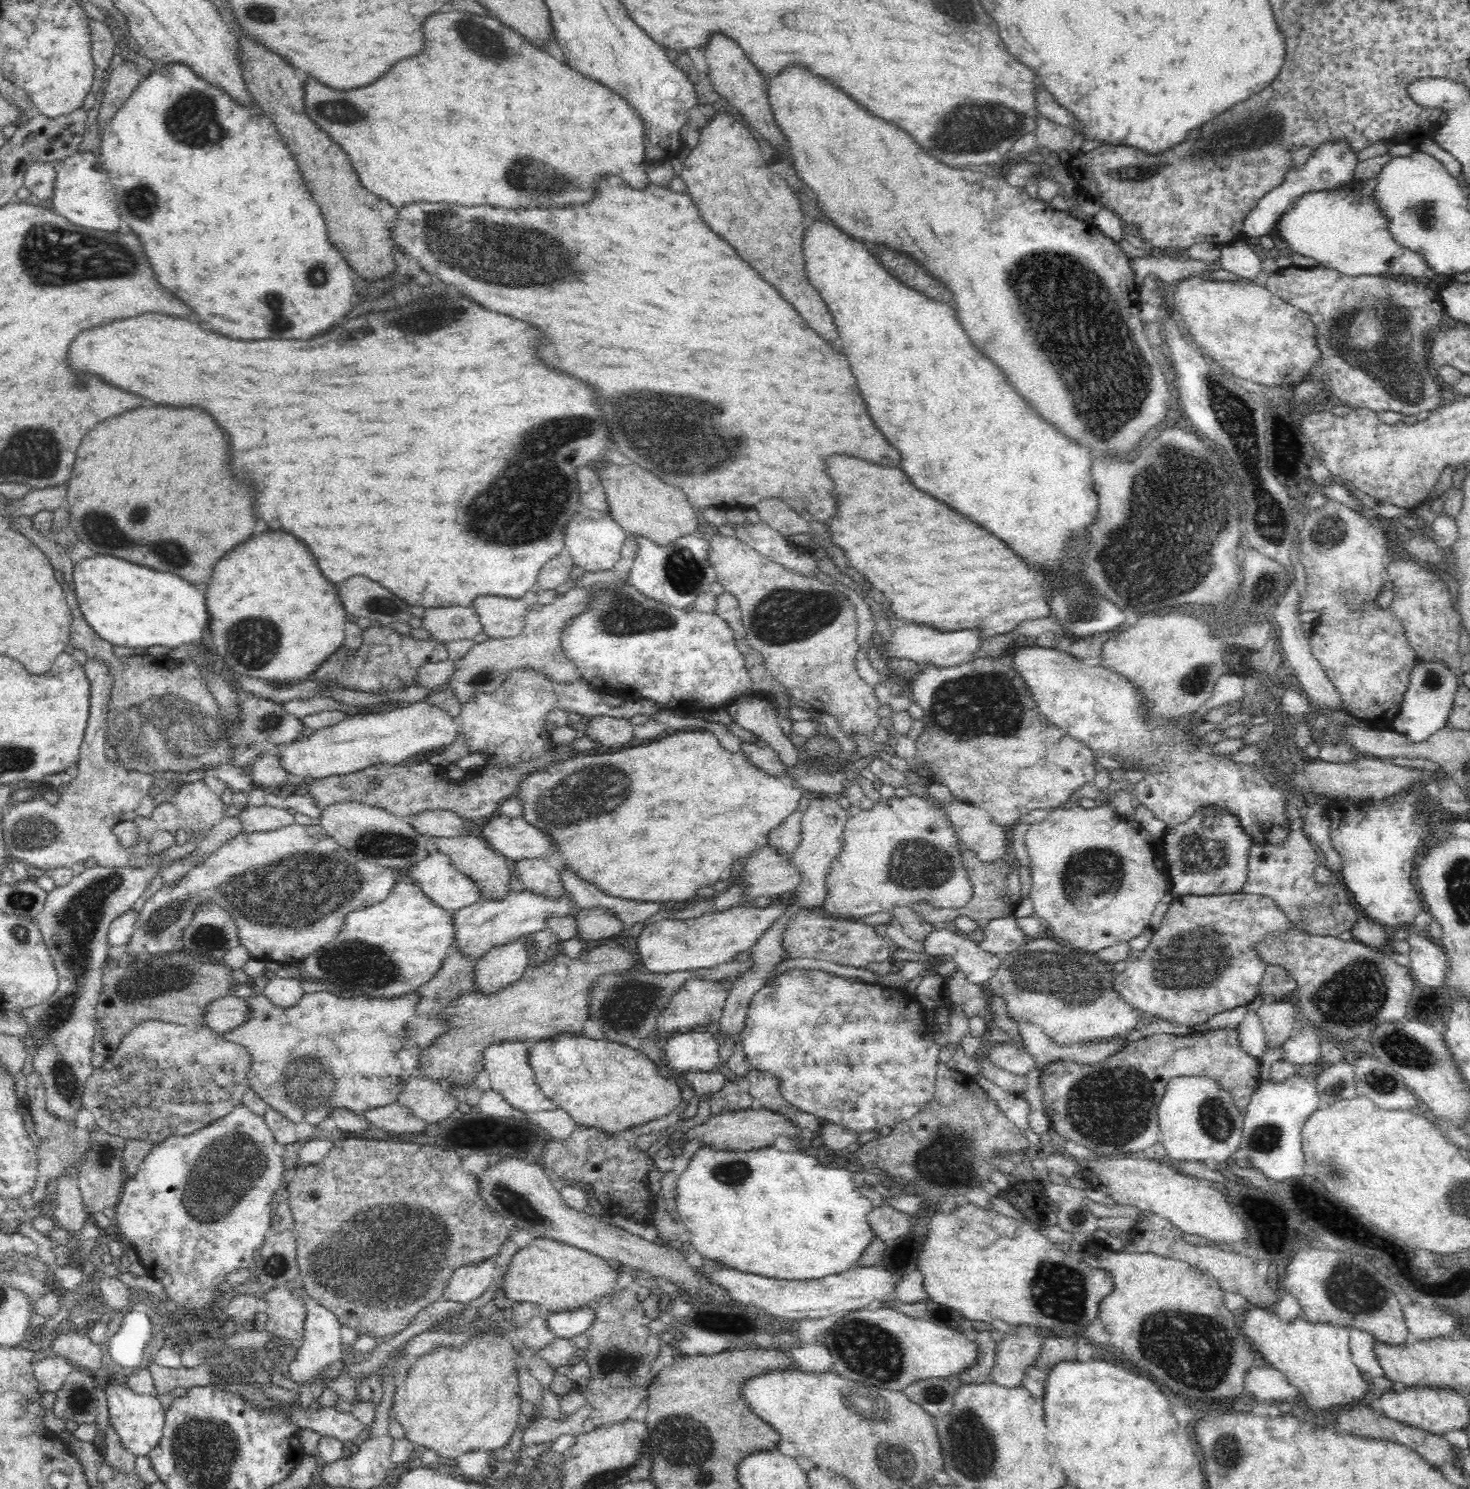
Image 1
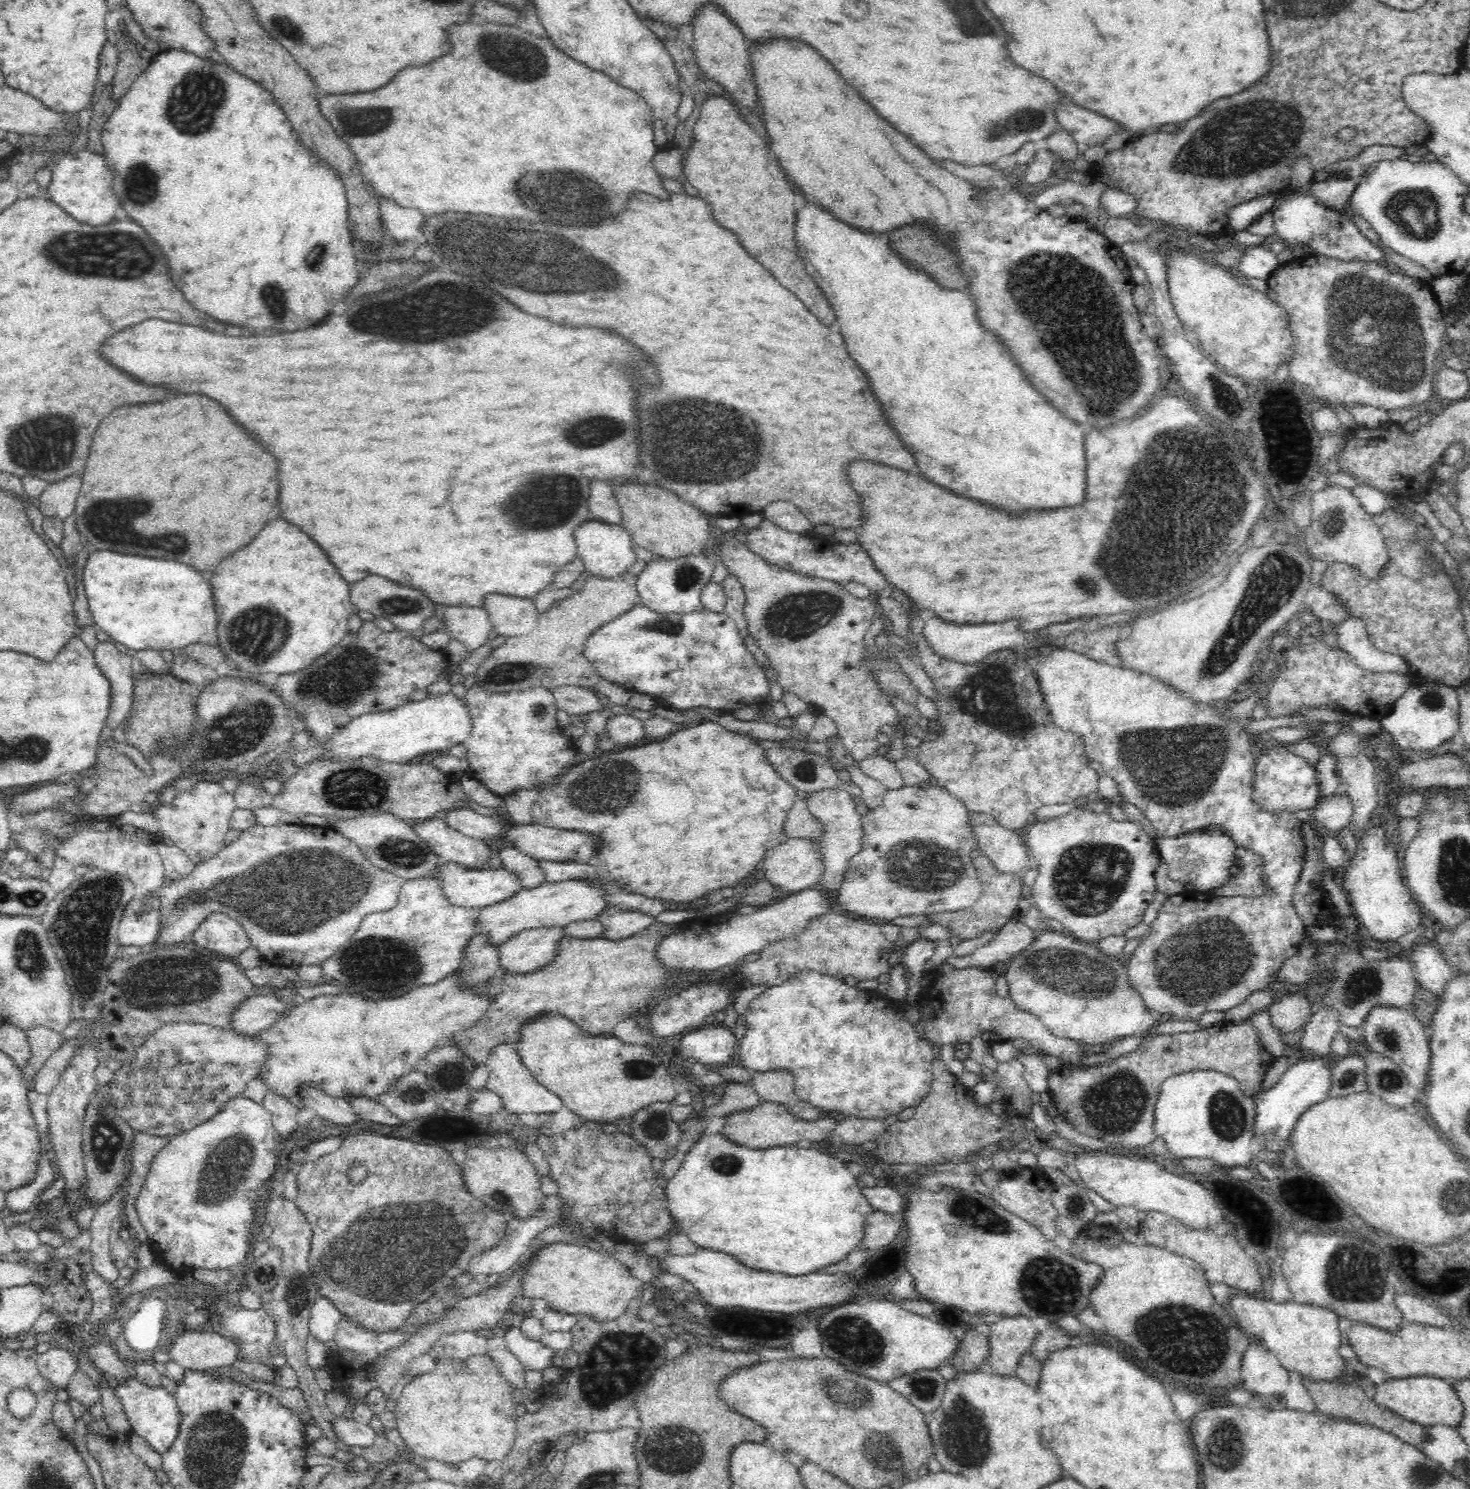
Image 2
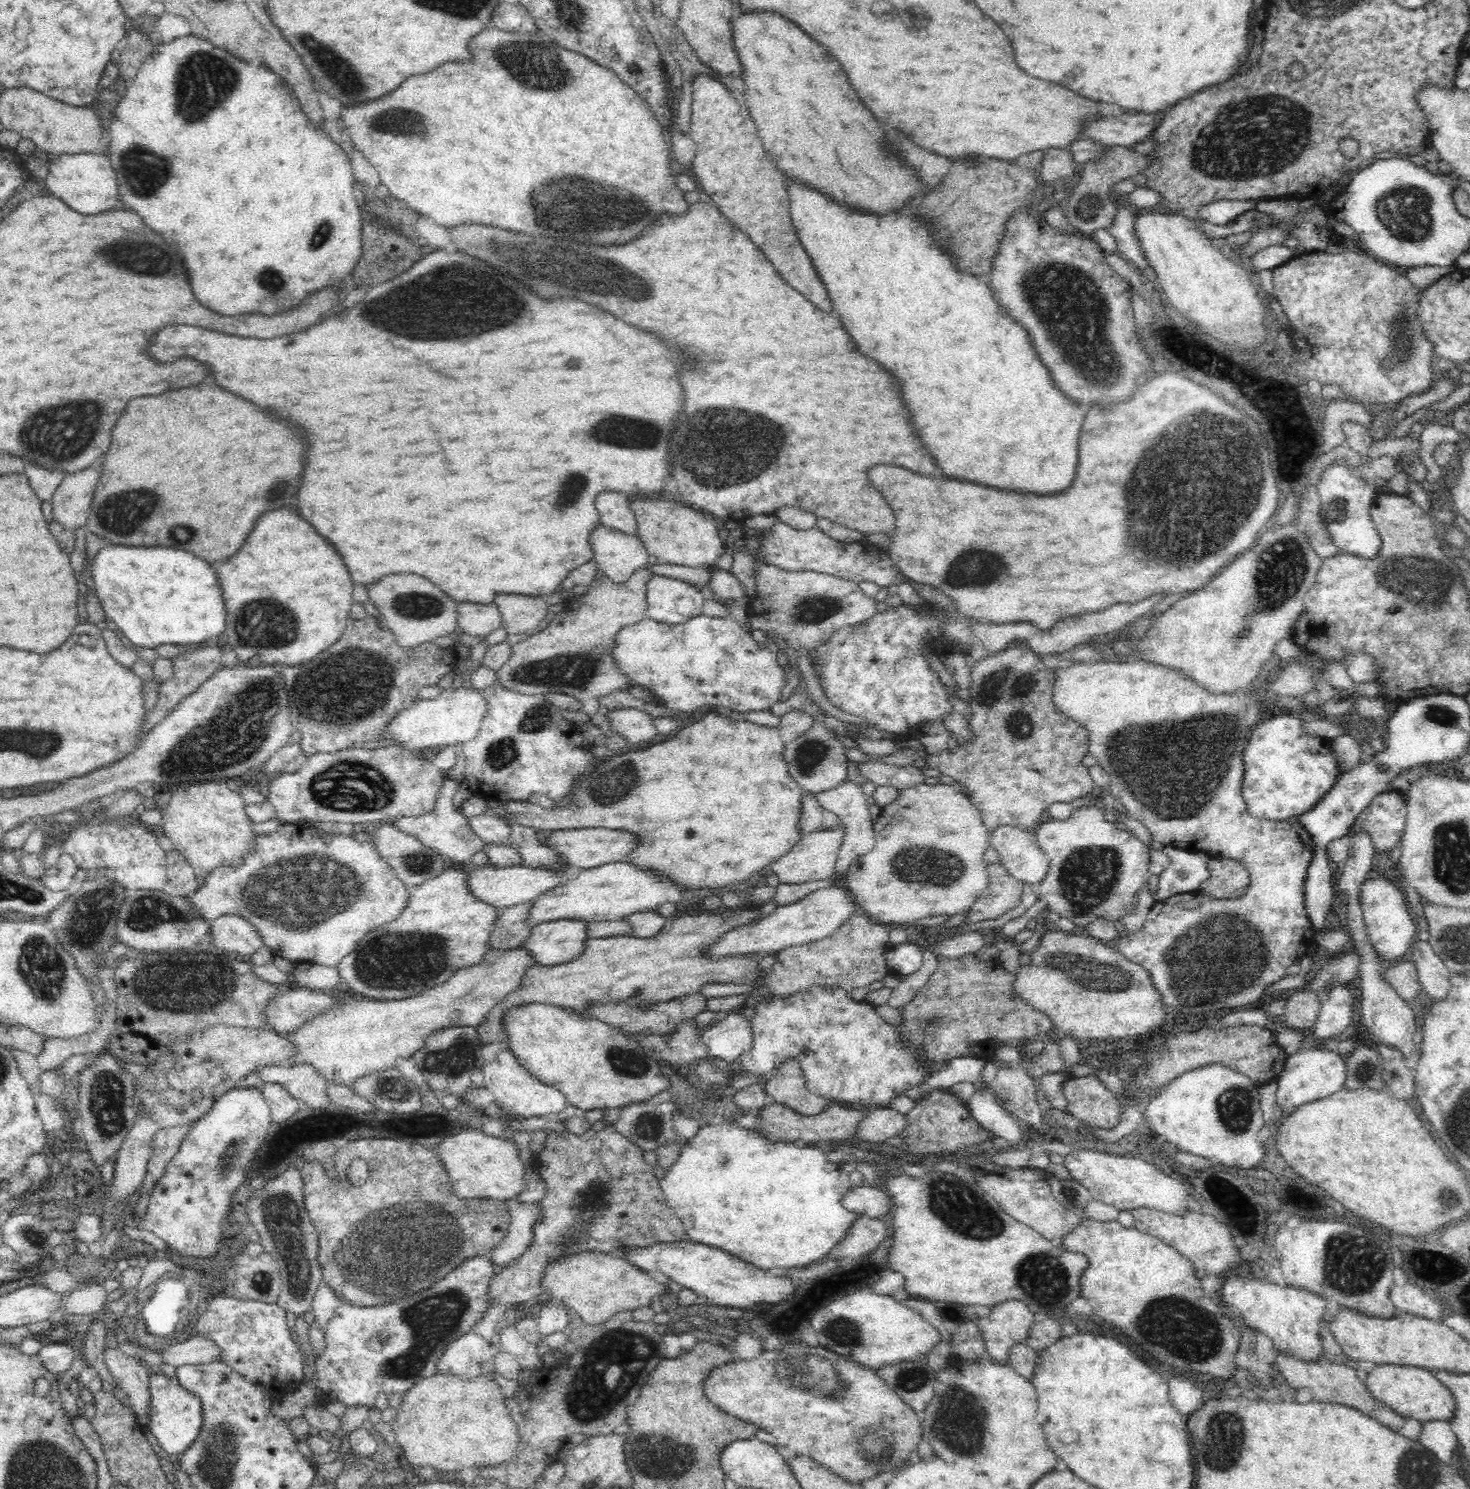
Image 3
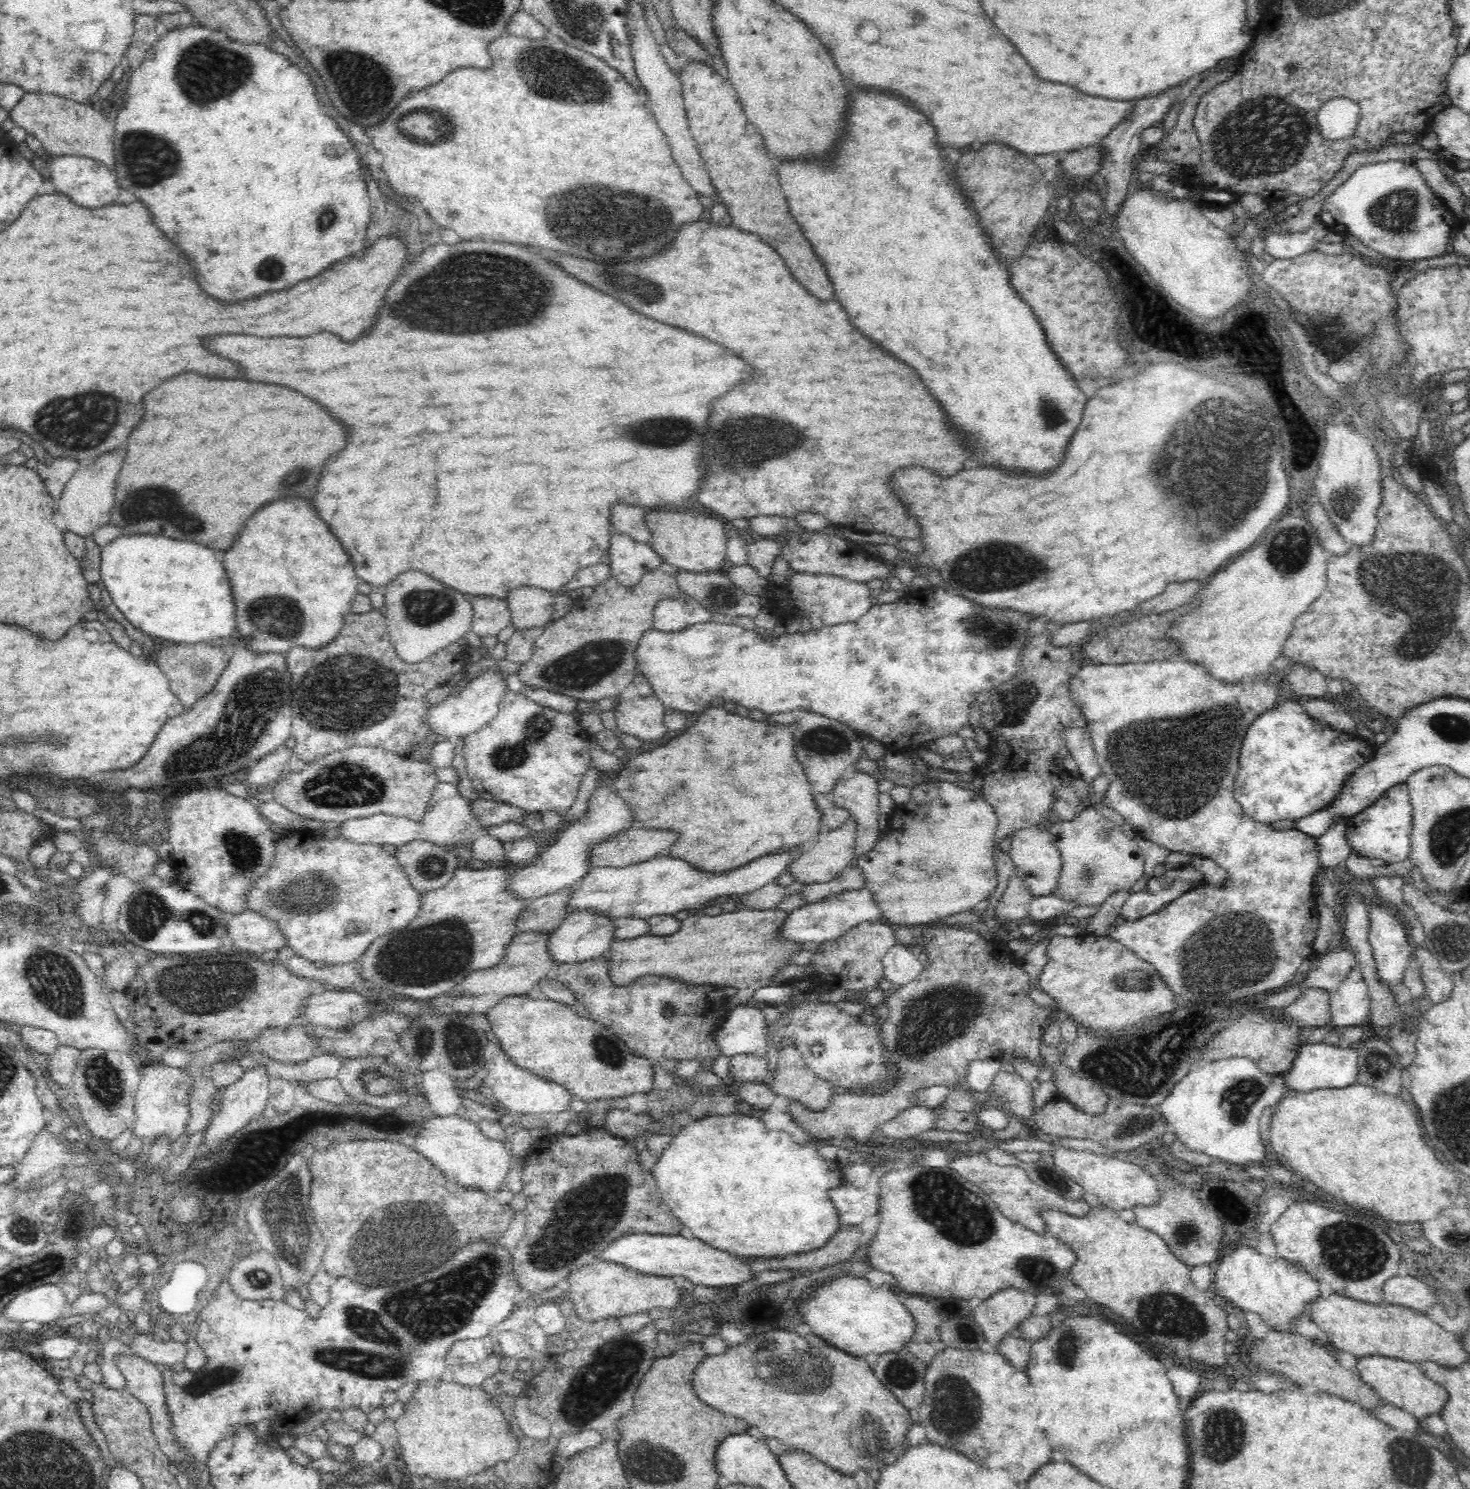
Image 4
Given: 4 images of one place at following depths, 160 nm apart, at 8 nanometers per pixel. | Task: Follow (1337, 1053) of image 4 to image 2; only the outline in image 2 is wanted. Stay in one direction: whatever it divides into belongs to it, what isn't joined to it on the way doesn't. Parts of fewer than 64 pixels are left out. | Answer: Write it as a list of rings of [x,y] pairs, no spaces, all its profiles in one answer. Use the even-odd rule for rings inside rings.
[[[1305,1055],[1304,1058],[1298,1060],[1298,1063],[1284,1072],[1276,1086],[1254,1096],[1254,1101],[1256,1101],[1254,1132],[1263,1134],[1260,1135],[1263,1149],[1281,1153],[1287,1147],[1291,1148],[1289,1141],[1298,1117],[1313,1104],[1329,1097],[1330,1086],[1332,1086],[1332,1064],[1331,1057]]]

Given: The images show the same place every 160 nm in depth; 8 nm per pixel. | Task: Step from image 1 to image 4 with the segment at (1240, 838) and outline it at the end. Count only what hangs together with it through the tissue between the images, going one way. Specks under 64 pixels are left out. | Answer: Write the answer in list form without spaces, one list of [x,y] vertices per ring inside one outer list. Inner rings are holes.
[[[1182,864],[1163,876],[1152,877],[1141,892],[1132,893],[1122,905],[1119,917],[1129,922],[1141,920],[1204,882],[1204,875],[1196,866]]]

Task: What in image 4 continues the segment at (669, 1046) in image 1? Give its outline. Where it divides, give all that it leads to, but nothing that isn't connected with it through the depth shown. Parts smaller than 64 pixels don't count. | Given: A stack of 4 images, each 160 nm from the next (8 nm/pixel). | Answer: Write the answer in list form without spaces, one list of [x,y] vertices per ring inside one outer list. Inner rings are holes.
[[[752,1004],[734,1007],[722,1025],[714,1032],[714,1041],[720,1045],[720,1056],[768,1054],[768,1021],[762,1010]]]

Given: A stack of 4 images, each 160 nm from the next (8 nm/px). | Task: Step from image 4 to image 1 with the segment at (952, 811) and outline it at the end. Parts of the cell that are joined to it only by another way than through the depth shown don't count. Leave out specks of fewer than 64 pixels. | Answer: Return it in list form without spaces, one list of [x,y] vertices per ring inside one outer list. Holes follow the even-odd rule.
[[[910,795],[880,799],[870,810],[850,817],[844,830],[842,855],[831,865],[827,879],[829,894],[819,911],[827,916],[853,920],[890,912],[894,908],[908,908],[916,902],[925,902],[936,908],[966,906],[973,894],[973,885],[963,864],[963,846],[958,833],[952,829],[943,804],[932,798]]]

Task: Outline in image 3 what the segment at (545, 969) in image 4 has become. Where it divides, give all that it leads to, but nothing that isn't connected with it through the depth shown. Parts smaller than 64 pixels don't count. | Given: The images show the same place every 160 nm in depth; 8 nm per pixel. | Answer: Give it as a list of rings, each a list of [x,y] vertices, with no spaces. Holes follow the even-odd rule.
[[[522,945],[506,950],[490,949],[484,954],[482,962],[457,970],[446,982],[432,988],[426,988],[424,993],[411,998],[378,1001],[344,994],[340,1002],[330,1011],[302,1024],[296,1032],[284,1033],[284,1037],[288,1037],[296,1045],[296,1054],[286,1063],[290,1065],[310,1063],[322,1075],[324,1082],[330,1081],[350,1087],[361,1076],[396,1068],[396,1058],[400,1058],[400,1056],[410,1058],[414,1052],[423,1047],[423,1044],[426,1044],[426,1037],[432,1036],[434,1031],[446,1027],[477,1027],[483,1022],[490,1010],[504,1002],[504,999],[510,994],[519,990],[526,970],[536,965],[530,951]]]

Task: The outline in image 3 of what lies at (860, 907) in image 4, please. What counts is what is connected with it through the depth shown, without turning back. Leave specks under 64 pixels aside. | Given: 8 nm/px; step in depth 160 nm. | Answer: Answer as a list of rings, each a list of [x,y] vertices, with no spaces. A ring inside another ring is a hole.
[[[833,885],[802,898],[794,904],[777,906],[773,914],[764,916],[759,922],[726,932],[718,942],[714,942],[706,955],[723,957],[726,955],[776,953],[790,946],[800,946],[814,940],[828,938],[840,929],[853,915],[858,914],[858,903],[851,891],[844,885]]]

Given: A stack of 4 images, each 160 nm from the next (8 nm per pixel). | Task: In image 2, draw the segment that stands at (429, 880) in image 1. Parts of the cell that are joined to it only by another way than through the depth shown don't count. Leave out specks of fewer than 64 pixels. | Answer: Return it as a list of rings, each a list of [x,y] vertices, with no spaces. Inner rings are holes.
[[[450,862],[440,866],[436,875],[441,879],[446,898],[454,906],[486,908],[492,904],[505,902],[525,889],[519,876],[506,869],[471,870],[460,864]]]

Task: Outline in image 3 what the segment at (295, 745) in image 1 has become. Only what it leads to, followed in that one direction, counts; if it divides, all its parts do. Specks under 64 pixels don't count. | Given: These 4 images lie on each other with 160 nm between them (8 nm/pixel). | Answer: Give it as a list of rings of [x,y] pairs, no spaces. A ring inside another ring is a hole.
[[[475,687],[444,689],[434,699],[420,699],[416,704],[402,710],[384,728],[382,739],[393,738],[400,746],[408,747],[412,752],[435,746],[460,746],[463,742],[470,742],[478,736],[486,710],[488,710],[488,701],[482,695],[482,690]]]

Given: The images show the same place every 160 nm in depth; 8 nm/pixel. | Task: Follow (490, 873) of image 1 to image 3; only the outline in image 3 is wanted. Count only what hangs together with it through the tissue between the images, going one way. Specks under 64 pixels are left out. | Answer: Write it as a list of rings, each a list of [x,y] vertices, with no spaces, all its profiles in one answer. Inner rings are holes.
[[[446,780],[442,783],[438,791],[434,810],[429,813],[417,817],[397,817],[395,820],[390,820],[396,828],[402,832],[410,834],[422,841],[424,846],[429,846],[442,854],[449,865],[452,863],[469,863],[471,856],[483,850],[485,842],[470,828],[470,823],[462,812],[454,806],[454,797],[458,784],[455,780]]]

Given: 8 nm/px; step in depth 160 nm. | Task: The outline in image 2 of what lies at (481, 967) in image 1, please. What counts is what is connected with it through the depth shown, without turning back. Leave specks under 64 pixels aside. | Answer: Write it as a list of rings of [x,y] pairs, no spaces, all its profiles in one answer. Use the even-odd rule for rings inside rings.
[[[552,926],[524,930],[501,944],[500,968],[504,972],[528,974],[548,966],[558,956],[565,928]]]

